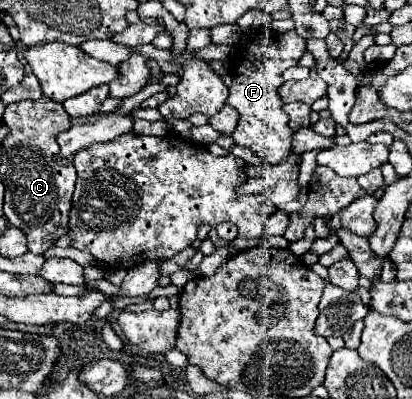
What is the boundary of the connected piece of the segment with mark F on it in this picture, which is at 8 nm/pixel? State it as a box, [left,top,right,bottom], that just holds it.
[227,31,307,165]

